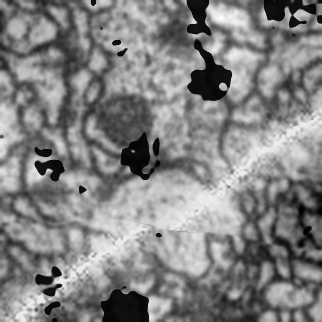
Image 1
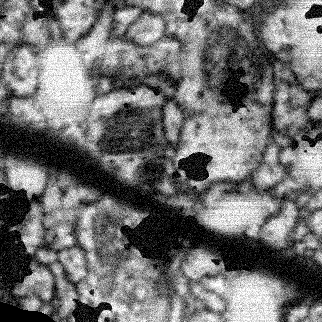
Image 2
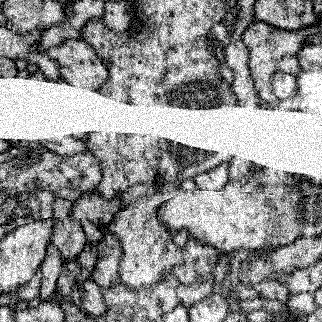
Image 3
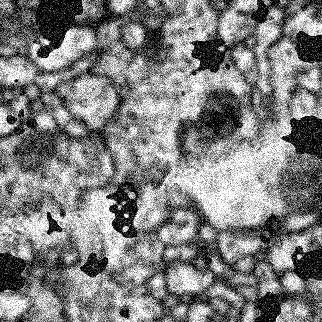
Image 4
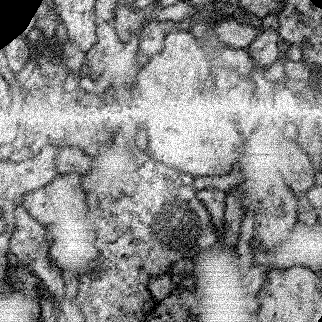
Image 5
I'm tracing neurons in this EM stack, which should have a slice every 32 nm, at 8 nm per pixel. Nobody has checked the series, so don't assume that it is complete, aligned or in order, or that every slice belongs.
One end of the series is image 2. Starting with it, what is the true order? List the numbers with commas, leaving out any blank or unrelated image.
2, 4, 3, 1, 5

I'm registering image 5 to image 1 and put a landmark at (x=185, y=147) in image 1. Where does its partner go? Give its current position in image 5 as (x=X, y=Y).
(x=142, y=168)

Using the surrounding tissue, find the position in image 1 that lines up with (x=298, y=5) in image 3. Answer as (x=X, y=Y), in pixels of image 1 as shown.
(x=13, y=29)

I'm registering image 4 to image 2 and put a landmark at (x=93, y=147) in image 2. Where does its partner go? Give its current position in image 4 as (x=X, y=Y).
(x=181, y=114)

